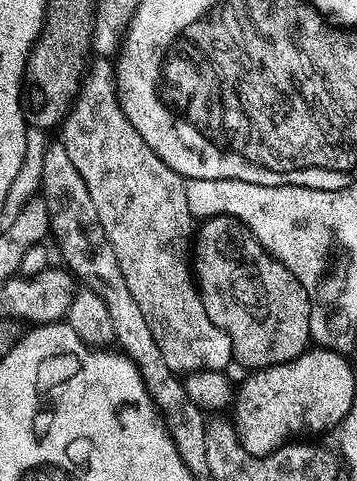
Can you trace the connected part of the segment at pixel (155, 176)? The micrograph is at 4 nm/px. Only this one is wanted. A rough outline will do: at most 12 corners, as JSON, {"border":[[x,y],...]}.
{"border":[[91,62],[61,147],[169,370],[224,371],[184,177]]}

